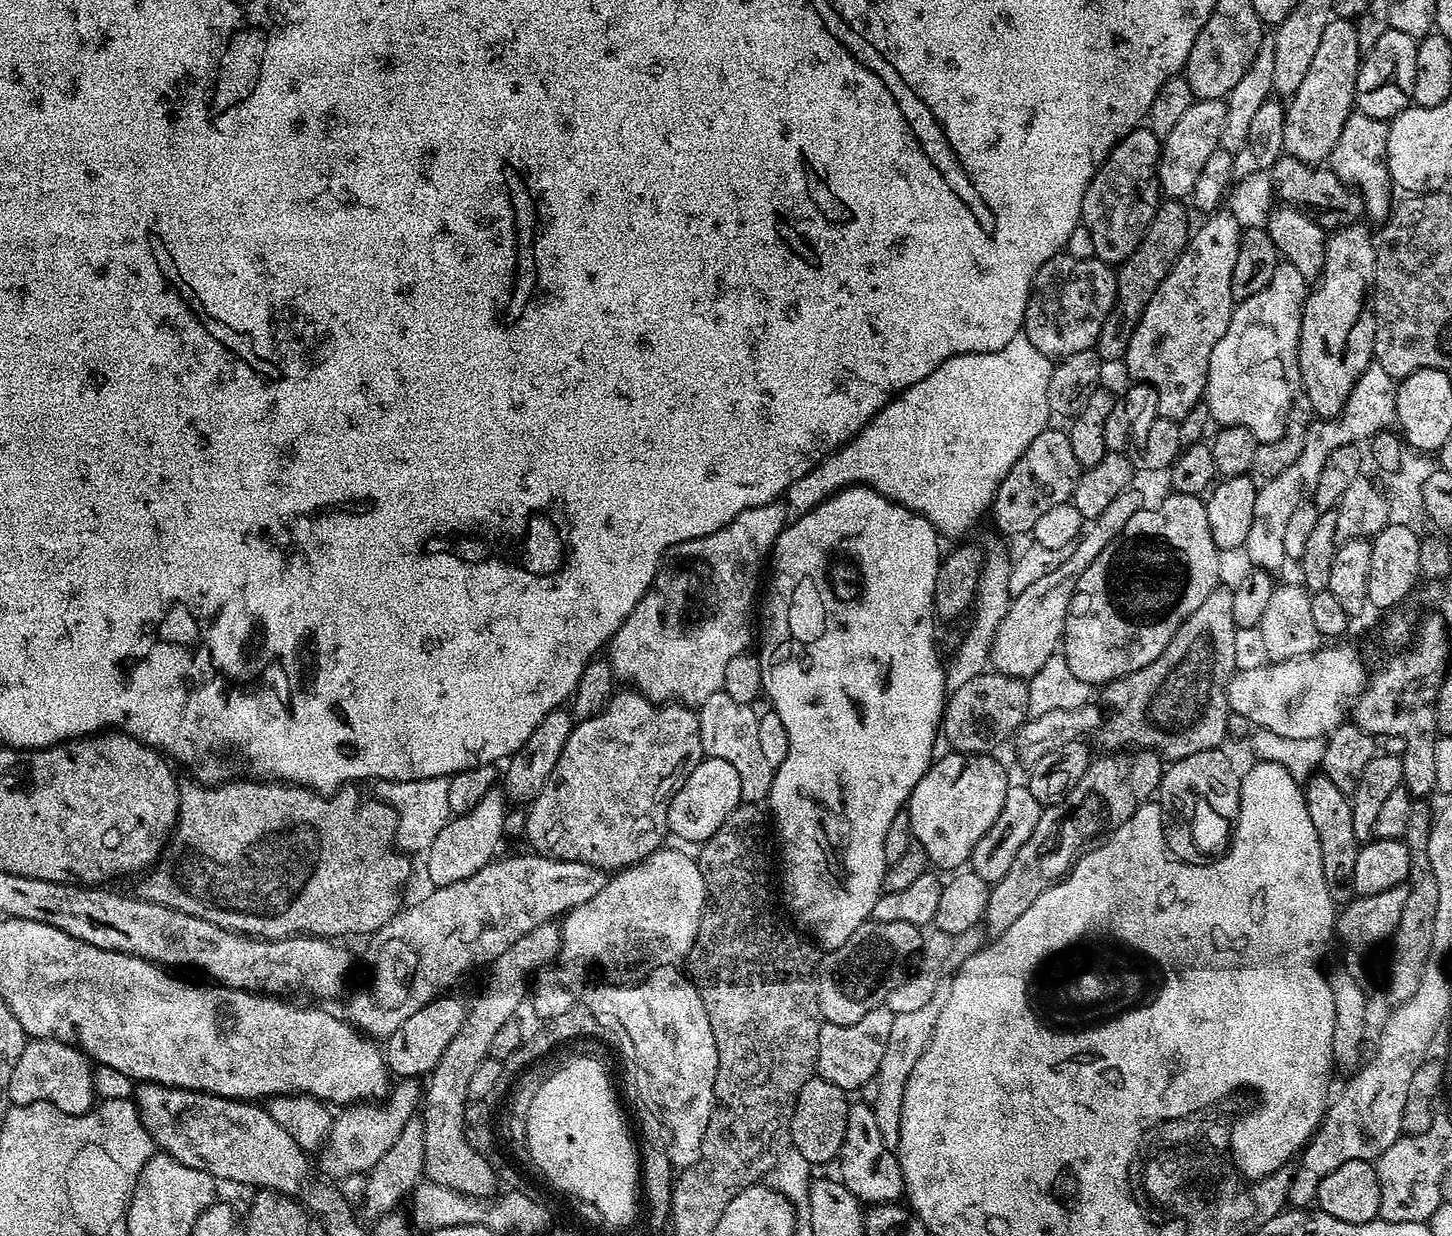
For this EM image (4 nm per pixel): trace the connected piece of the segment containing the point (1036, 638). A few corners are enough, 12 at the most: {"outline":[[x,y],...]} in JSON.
{"outline":[[1118,494],[1070,557],[1012,605],[989,663],[1019,680],[1062,644],[1070,598],[1098,554],[1144,508]]}

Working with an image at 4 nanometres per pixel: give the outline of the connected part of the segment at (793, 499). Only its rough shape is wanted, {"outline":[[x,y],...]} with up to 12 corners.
{"outline":[[1023,334],[942,362],[782,497],[966,535],[1049,427]]}

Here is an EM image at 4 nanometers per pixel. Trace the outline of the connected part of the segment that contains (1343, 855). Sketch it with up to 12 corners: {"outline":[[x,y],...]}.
{"outline":[[1323,774],[1303,785],[1337,906],[1354,899],[1349,793]]}

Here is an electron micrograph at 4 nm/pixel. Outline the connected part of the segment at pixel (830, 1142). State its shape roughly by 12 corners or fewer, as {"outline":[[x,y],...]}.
{"outline":[[812,1076],[794,1102],[791,1147],[837,1159],[849,1093]]}

